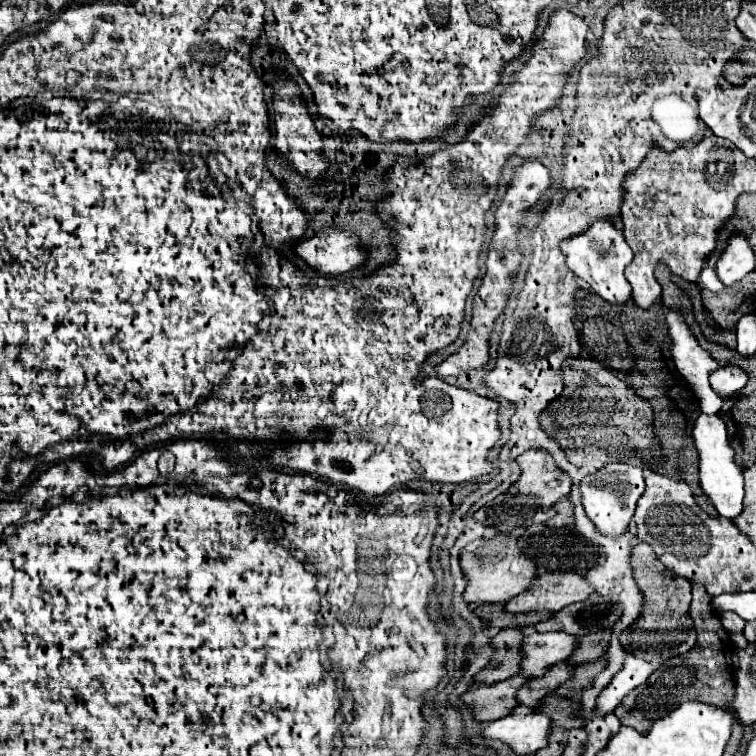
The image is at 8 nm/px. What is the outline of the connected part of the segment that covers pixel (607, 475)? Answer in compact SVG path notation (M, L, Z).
M614 462L594 474L588 474L582 480L580 488L582 488L582 504L586 508L588 518L596 524L596 528L602 534L606 534L610 538L612 536L618 538L628 528L628 524L634 516L636 502L644 492L644 474L640 468L630 468L630 464Z

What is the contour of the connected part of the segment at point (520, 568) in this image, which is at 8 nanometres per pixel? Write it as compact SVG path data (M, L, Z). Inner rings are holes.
M496 534L494 538L480 538L470 542L460 556L464 574L468 578L468 588L464 600L470 604L476 602L508 602L514 596L532 588L536 578L534 560L518 546L518 538L510 534Z

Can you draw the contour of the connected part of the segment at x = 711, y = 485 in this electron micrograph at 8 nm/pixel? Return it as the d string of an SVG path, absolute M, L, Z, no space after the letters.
M700 414L694 426L694 440L696 448L700 454L700 484L702 490L708 494L712 504L716 506L720 516L734 518L742 512L742 500L744 500L744 478L742 478L742 468L736 464L736 452L728 442L726 434L726 424L720 416L708 416Z

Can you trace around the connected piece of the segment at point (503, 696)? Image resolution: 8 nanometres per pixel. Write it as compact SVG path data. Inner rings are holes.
M516 674L496 684L480 684L466 692L462 700L474 708L478 722L492 722L502 716L508 716L518 706L516 690L522 688L526 680L528 678Z

